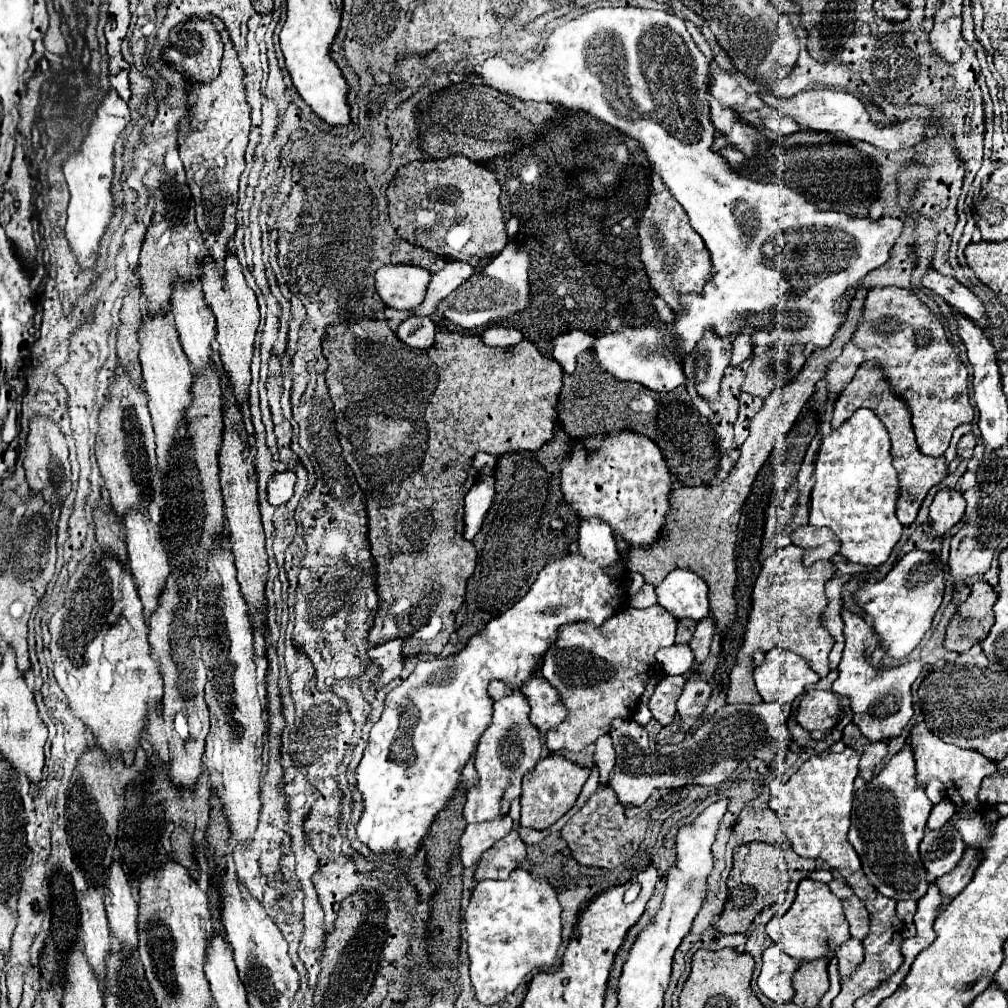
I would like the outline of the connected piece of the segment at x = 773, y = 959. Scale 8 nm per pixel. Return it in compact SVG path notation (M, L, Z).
M772 945L764 951L764 963L758 977L760 991L777 1005L788 1003L794 997L792 977L798 971L798 961L784 953L780 945Z

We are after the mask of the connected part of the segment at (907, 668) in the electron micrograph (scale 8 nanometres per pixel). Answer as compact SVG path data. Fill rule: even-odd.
M842 609L842 619L844 619L846 647L842 653L842 661L838 665L839 675L832 685L832 690L834 693L844 693L852 699L854 725L858 725L864 737L868 737L870 741L892 739L902 733L902 729L914 715L910 687L920 675L922 663L910 661L908 665L900 665L892 669L872 667L864 657L864 639L872 635L872 629L866 625L866 621L860 615L850 613L846 609Z

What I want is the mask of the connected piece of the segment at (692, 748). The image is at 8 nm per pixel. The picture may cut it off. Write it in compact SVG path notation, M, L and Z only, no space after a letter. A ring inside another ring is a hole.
M764 701L758 705L726 703L712 717L704 719L702 725L682 743L658 751L648 749L648 733L642 725L636 721L614 721L608 735L616 749L616 775L612 775L610 785L616 789L616 795L624 805L642 805L656 789L672 791L686 785L718 785L730 777L742 759L760 757L762 761L772 763L788 749L790 709L790 705Z

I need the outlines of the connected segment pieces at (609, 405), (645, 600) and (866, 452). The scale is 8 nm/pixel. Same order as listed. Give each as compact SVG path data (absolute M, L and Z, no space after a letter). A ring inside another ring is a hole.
M584 351L578 357L578 367L572 375L564 373L558 417L562 421L564 431L570 437L590 437L598 433L616 433L624 429L632 429L640 435L650 437L664 453L670 473L682 485L706 485L714 477L720 461L716 435L708 419L702 417L698 409L692 405L686 387L676 387L668 393L654 393L636 383L616 381L614 377L594 371L592 351ZM638 393L648 393L650 399L654 399L654 407L650 411L636 411L630 407L630 401Z
M644 583L642 589L630 597L630 605L632 607L638 607L638 609L644 609L644 607L650 607L650 605L656 605L656 593L654 593L654 585L652 583Z
M860 408L822 439L814 463L814 489L810 525L828 527L840 539L840 553L860 565L880 565L902 535L896 519L898 475L892 467L890 437L882 421L867 408Z

